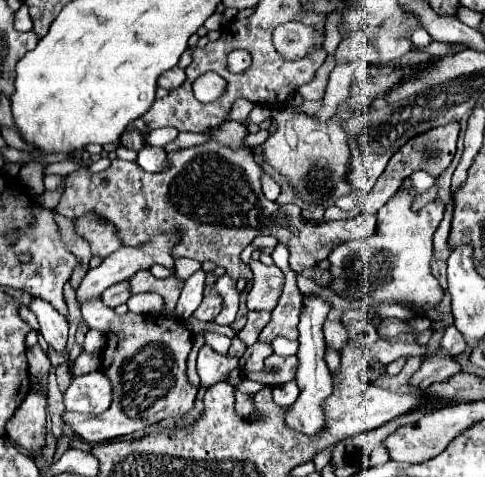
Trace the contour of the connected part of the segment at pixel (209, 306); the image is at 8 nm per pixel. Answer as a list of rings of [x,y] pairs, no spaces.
[[[206,273],[206,283],[204,283],[204,299],[200,303],[200,307],[196,309],[194,317],[200,321],[214,321],[216,315],[222,311],[222,297],[218,295],[218,291],[214,289],[214,283],[218,281],[218,277],[214,273]]]

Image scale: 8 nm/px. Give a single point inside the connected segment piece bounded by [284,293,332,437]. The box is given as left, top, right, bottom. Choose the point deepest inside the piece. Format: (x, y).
(306, 414)

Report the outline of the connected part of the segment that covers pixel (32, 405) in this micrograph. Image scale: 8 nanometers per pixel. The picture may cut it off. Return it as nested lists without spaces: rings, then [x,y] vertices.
[[[30,393],[24,403],[16,409],[14,417],[6,423],[6,433],[10,439],[14,439],[20,447],[28,451],[30,457],[38,457],[46,445],[46,395]]]

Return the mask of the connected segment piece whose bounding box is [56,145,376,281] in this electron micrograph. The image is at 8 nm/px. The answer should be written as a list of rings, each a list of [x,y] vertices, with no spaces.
[[[198,145],[190,149],[182,149],[176,153],[168,153],[170,167],[162,173],[146,173],[136,163],[114,159],[112,165],[102,173],[88,173],[86,169],[74,171],[66,179],[66,189],[62,193],[62,199],[56,207],[58,213],[78,219],[84,215],[98,215],[104,221],[110,221],[116,227],[118,237],[122,239],[122,245],[136,247],[150,239],[158,231],[178,231],[180,243],[174,247],[172,257],[190,257],[196,261],[214,261],[216,265],[226,267],[226,275],[232,279],[246,277],[252,279],[250,267],[246,267],[240,261],[242,249],[252,243],[258,235],[274,235],[278,241],[288,243],[290,251],[290,267],[292,271],[304,271],[314,265],[318,265],[322,259],[328,259],[334,247],[342,245],[350,239],[364,239],[372,237],[376,233],[376,215],[360,213],[354,219],[346,221],[330,221],[322,225],[310,225],[302,221],[300,207],[296,205],[278,205],[264,197],[260,187],[260,173],[262,167],[254,163],[254,155],[250,149],[226,149],[218,145]]]

